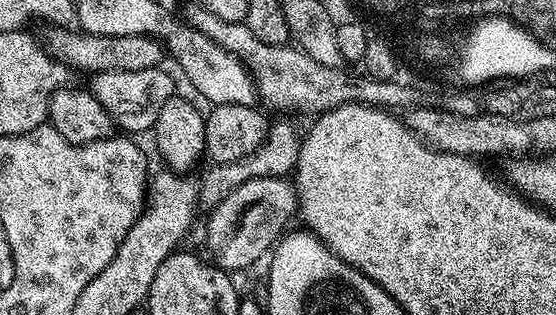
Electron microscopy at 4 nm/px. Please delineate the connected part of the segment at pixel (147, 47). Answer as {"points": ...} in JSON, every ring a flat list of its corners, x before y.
{"points":[[49,27,44,31,46,33,45,37,43,36,43,44,49,54,73,71,89,69,90,74,103,71,147,71,162,64,161,42,147,35,91,35,73,27]]}

